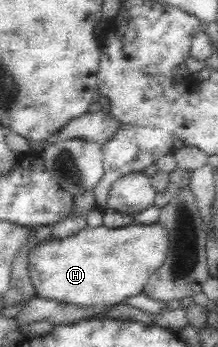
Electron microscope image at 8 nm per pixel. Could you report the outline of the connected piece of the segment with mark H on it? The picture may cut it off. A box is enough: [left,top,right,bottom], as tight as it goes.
[26,223,166,309]

